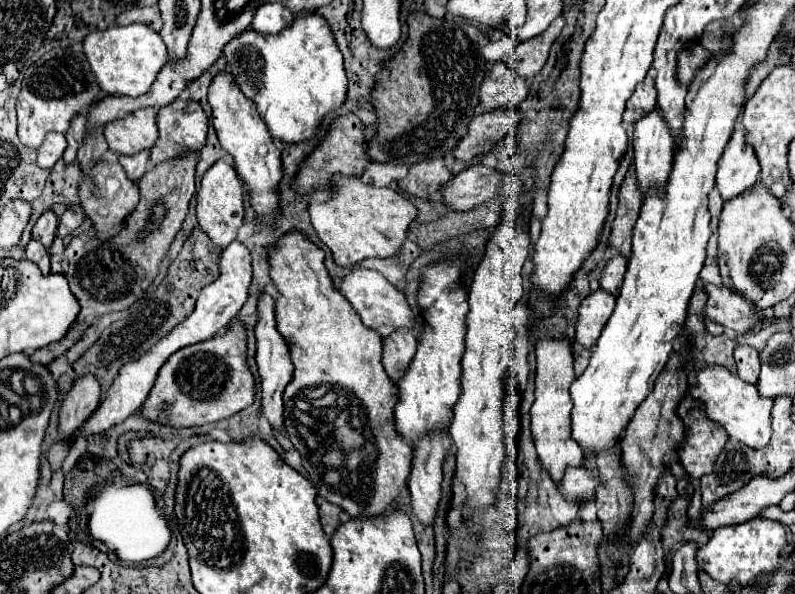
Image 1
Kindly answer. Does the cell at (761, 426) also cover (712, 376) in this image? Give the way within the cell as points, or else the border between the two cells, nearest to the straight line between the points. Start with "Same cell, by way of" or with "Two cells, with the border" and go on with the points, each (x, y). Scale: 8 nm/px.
Same cell, by way of (760, 424), (738, 392)

